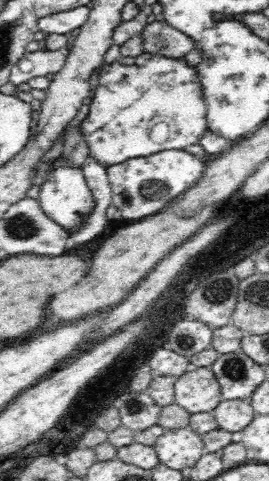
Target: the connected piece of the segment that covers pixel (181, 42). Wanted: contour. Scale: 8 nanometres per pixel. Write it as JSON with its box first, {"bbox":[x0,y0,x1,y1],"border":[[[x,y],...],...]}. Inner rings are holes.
{"bbox":[140,21,193,59],"border":[[[164,21],[146,24],[140,32],[143,53],[181,59],[193,49],[193,40]]]}

